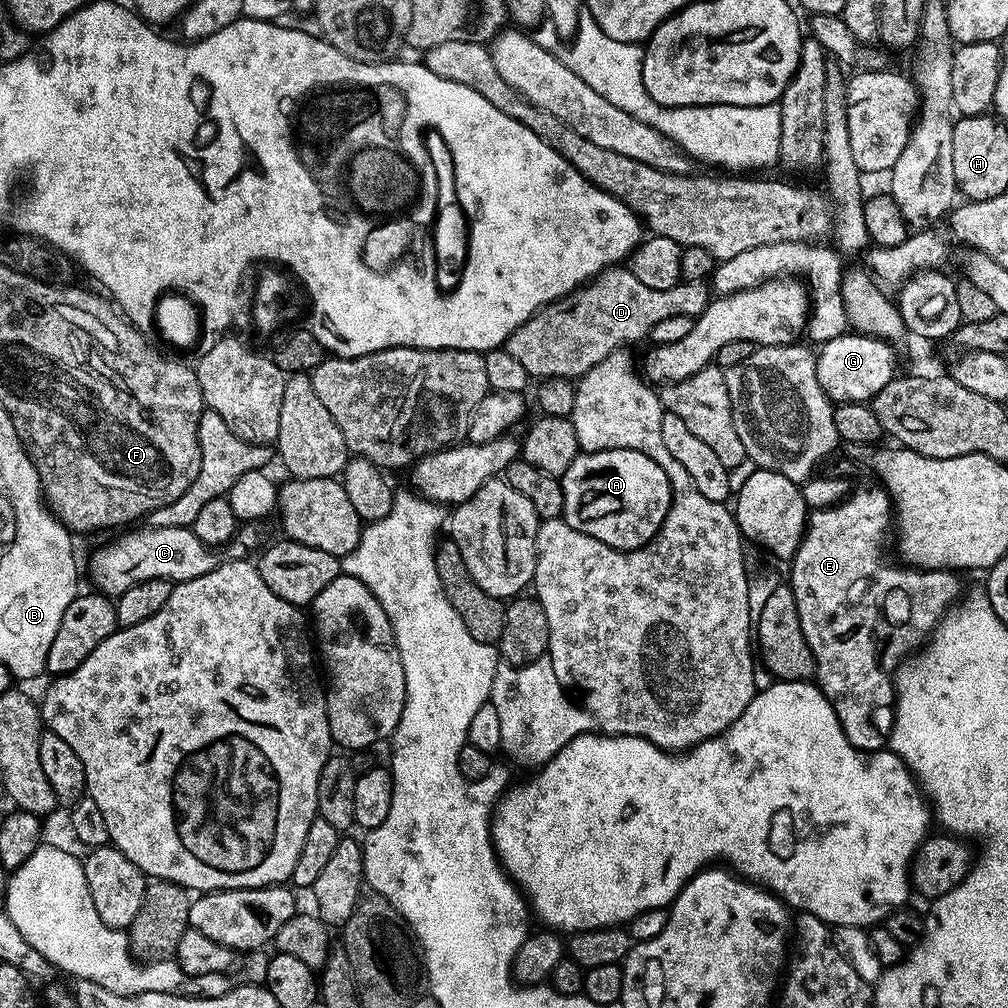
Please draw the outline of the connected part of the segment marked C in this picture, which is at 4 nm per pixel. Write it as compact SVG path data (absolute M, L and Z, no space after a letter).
M140 526L137 532L128 532L132 530L124 530L117 540L112 540L109 544L104 544L92 556L92 561L88 564L88 572L92 575L93 589L99 590L103 595L109 598L121 596L126 590L130 590L130 586L134 586L138 582L146 582L146 578L166 578L173 582L189 580L190 578L202 578L202 574L210 574L210 570L214 570L218 563L217 549L211 548L206 542L202 542L202 538L198 538L198 534L194 534L191 527L187 528L149 528Z

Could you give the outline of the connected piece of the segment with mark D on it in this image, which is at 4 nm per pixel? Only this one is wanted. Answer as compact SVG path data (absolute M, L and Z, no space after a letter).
M631 267L605 268L593 280L589 280L569 296L539 308L526 323L518 326L518 330L508 335L506 350L517 362L526 366L529 377L579 378L594 366L598 366L598 362L605 360L610 353L619 352L625 346L632 346L628 344L642 339L643 336L644 339L651 337L654 326L658 326L658 322L663 322L666 318L674 318L674 314L686 314L693 318L701 316L706 310L709 299L709 285L702 280L686 280L670 290L650 290L650 286L642 286L642 282L634 278Z

